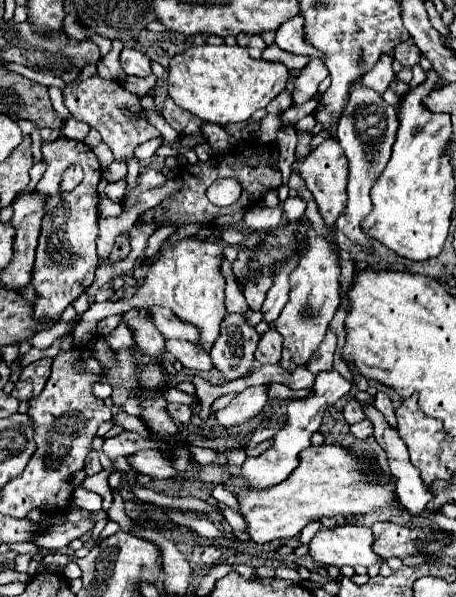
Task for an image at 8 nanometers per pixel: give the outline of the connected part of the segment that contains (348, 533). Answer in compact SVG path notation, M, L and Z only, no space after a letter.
M337 525L333 529L319 529L309 543L309 553L323 565L381 565L383 557L373 551L375 535L369 527Z

